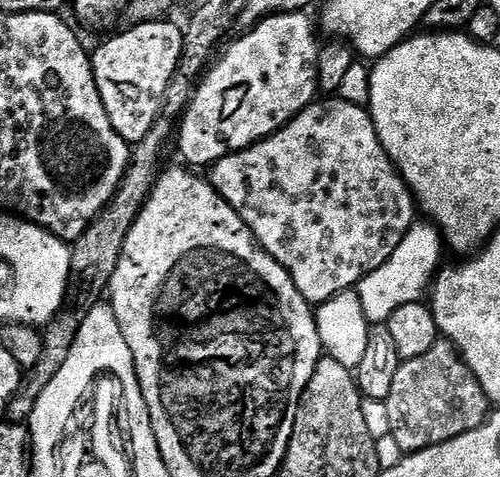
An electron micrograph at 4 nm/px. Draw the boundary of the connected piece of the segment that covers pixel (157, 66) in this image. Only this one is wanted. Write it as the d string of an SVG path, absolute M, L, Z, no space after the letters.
M168 21L129 25L129 30L114 35L90 54L96 91L104 111L108 113L108 123L117 136L129 144L140 142L152 131L152 125L162 114L162 103L170 80L180 65L184 35L179 25L176 27Z

